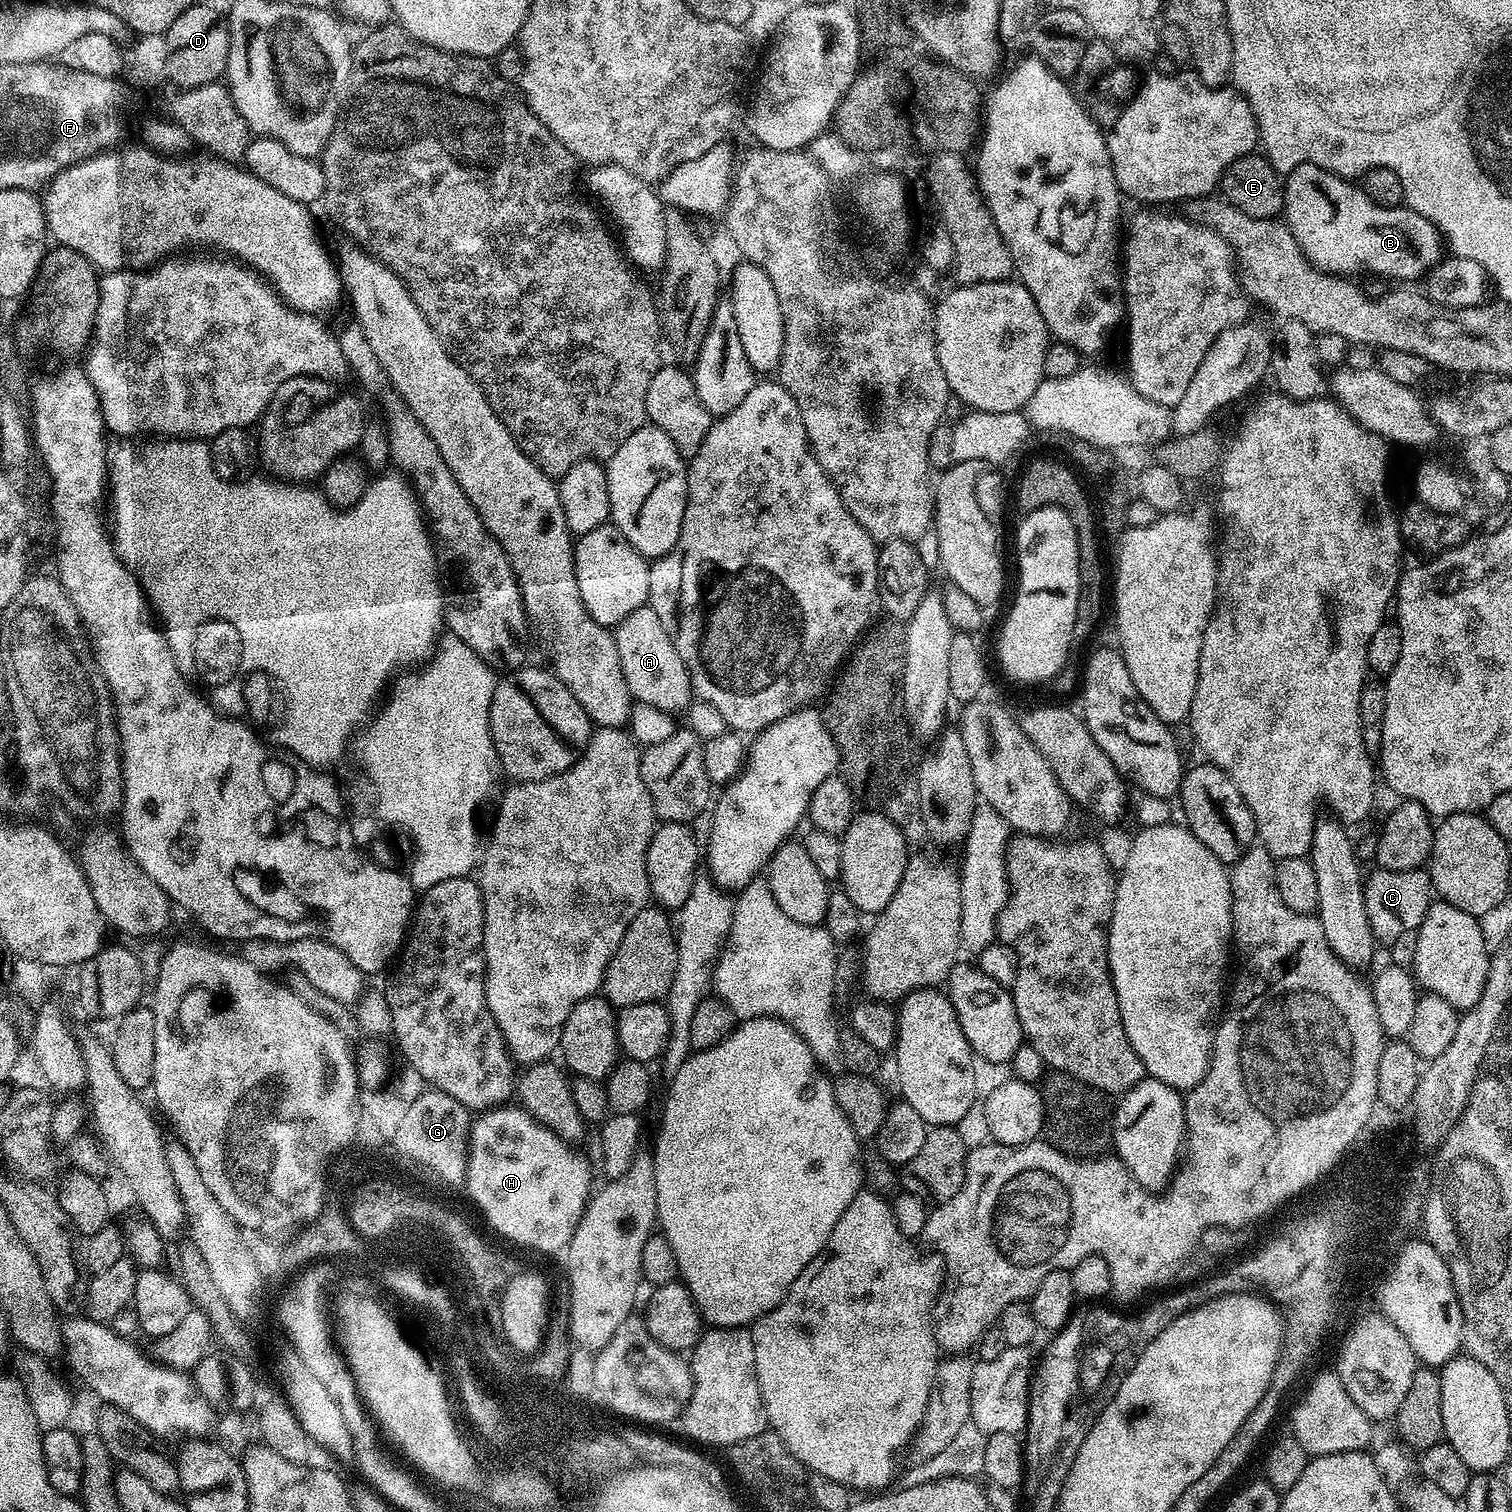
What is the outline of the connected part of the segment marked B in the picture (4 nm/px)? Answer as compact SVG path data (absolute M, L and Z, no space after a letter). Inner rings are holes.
M1303 164L1290 173L1284 180L1283 219L1292 231L1300 253L1314 268L1329 272L1332 276L1355 277L1355 272L1369 272L1372 276L1385 276L1388 280L1408 282L1419 281L1435 264L1442 259L1442 237L1440 230L1434 227L1422 214L1413 208L1383 208L1364 193L1363 187L1356 188L1351 179L1335 176L1333 172L1322 170L1313 164Z

